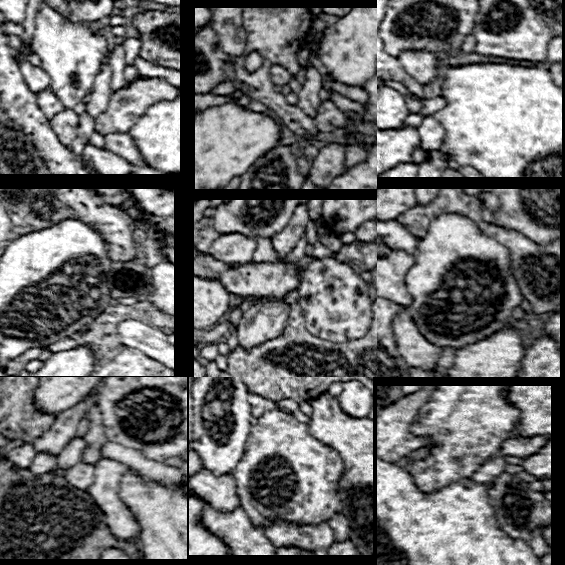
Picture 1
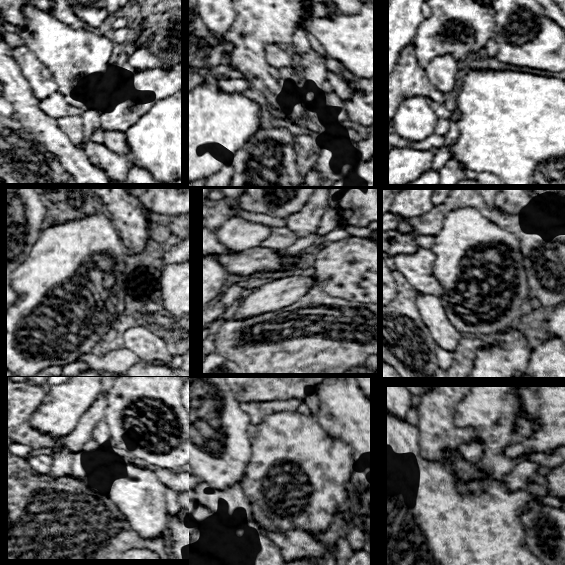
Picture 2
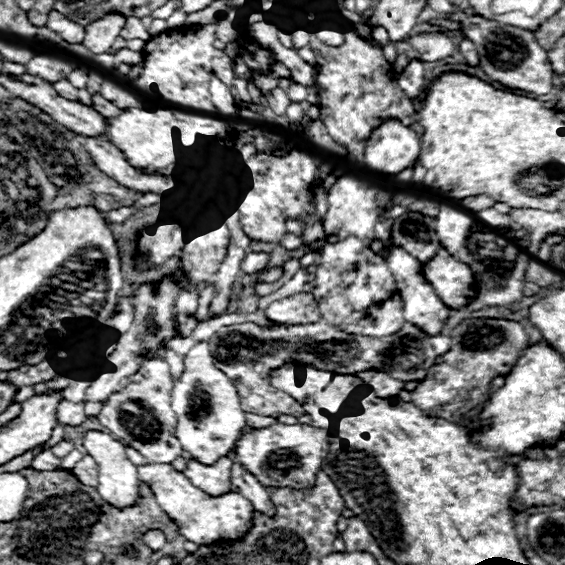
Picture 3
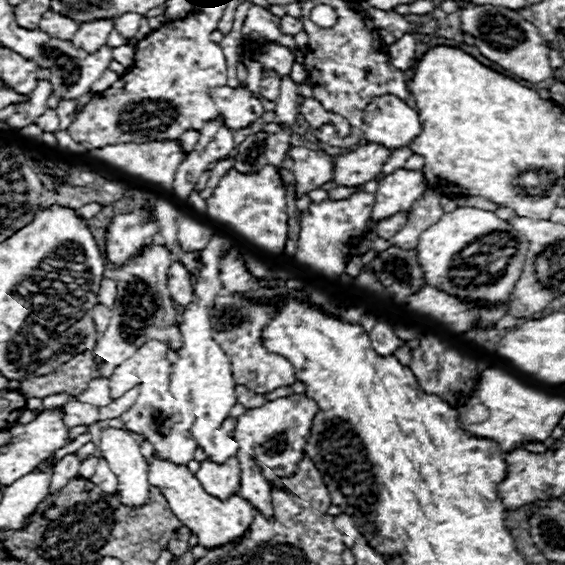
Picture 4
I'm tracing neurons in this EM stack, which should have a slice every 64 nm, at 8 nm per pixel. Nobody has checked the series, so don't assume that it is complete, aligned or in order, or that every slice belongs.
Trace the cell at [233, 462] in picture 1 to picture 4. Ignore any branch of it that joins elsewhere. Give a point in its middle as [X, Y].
[204, 393]

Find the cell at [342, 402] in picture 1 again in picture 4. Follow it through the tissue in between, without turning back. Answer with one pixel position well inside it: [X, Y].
[383, 340]

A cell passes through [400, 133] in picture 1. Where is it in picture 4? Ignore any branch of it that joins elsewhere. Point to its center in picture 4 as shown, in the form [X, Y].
[327, 233]

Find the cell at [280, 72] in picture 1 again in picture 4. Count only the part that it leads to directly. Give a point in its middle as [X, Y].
[270, 86]

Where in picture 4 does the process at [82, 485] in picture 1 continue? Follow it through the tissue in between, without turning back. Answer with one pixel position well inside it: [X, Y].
[105, 480]

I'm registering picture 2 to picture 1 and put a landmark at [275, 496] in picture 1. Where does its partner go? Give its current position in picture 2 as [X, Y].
[289, 512]

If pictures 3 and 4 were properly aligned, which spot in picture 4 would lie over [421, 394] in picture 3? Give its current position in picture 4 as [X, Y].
[416, 363]

